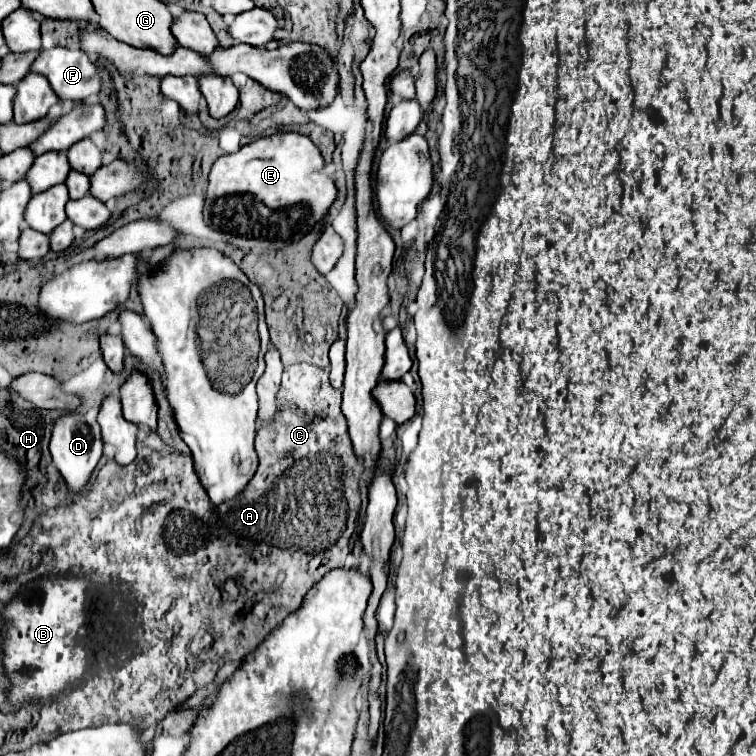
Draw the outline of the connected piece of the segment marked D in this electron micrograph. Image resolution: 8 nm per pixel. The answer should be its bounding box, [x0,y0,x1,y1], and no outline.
[51,411,103,491]

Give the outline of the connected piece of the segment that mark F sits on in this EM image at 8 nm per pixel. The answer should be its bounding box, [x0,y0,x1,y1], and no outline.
[31,49,101,103]

